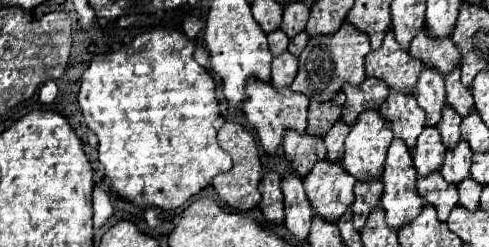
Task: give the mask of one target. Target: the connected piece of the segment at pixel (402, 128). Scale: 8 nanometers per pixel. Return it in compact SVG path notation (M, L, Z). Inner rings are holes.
M391 88L379 112L393 124L391 128L395 136L401 138L409 148L413 148L417 136L425 128L425 112L419 108L415 96L409 96L405 92L393 92Z

